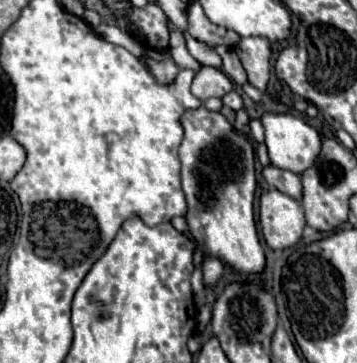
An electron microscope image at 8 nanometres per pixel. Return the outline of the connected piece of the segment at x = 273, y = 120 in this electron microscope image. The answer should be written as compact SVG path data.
M265 112L261 116L261 124L265 128L265 144L269 148L269 160L271 160L271 164L283 166L285 170L301 174L319 156L321 138L303 118L293 116L293 114L271 114L271 112L267 114Z

